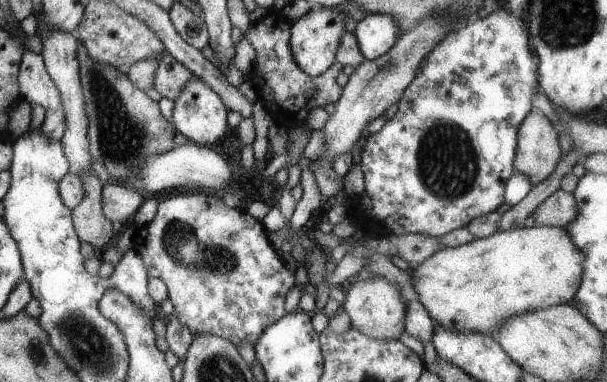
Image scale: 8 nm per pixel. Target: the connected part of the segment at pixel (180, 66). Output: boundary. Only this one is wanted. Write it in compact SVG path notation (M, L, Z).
M167 53L162 56L158 64L158 69L154 76L154 88L163 97L174 101L182 93L182 90L186 88L186 84L190 81L191 76L195 78L195 75L191 75L189 69L182 62L179 62L178 59Z

